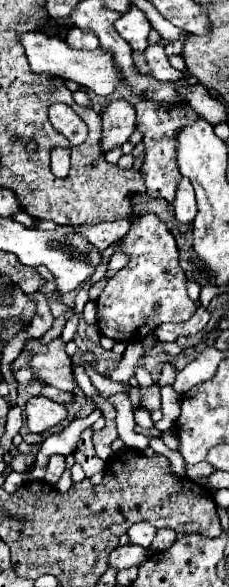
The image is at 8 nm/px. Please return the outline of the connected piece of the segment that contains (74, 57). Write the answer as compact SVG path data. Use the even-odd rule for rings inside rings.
M25 32L19 36L19 40L25 48L31 72L57 76L63 80L73 80L79 86L91 88L95 94L101 94L101 96L111 94L115 90L115 84L121 80L121 72L119 72L119 68L115 68L113 58L109 56L109 52L103 52L101 48L97 48L93 52L85 52L85 50L75 52L75 50L67 48L67 44L61 38L47 36L45 32Z

